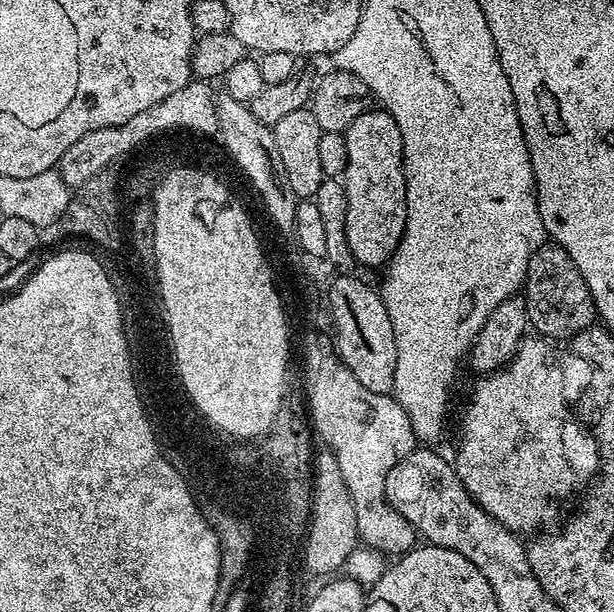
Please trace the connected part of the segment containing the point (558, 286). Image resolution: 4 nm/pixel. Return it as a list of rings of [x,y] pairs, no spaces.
[[[553,240],[539,246],[537,252],[530,257],[524,283],[524,301],[527,323],[532,327],[535,335],[546,340],[551,340],[550,338],[572,339],[582,330],[589,330],[596,322],[594,300],[590,297],[590,290],[582,278],[580,268],[576,268],[572,256],[568,256],[568,252],[564,252],[564,248]]]

